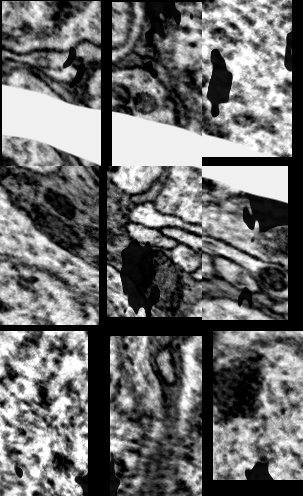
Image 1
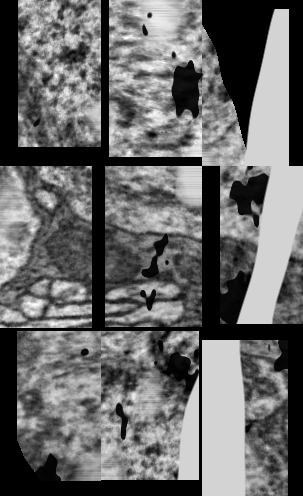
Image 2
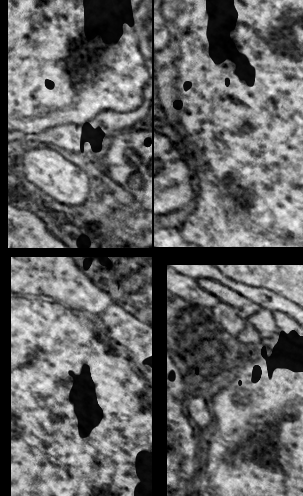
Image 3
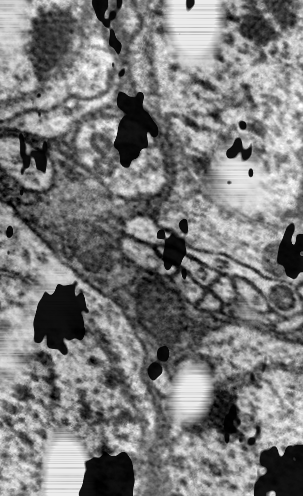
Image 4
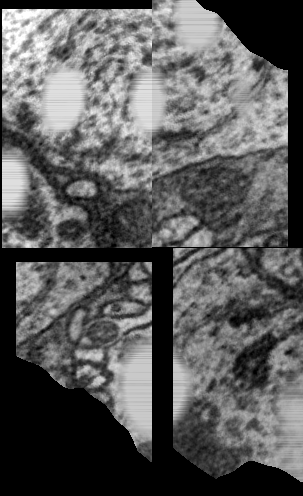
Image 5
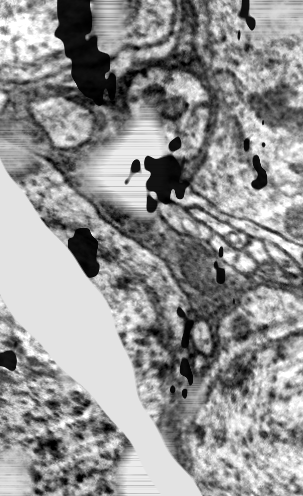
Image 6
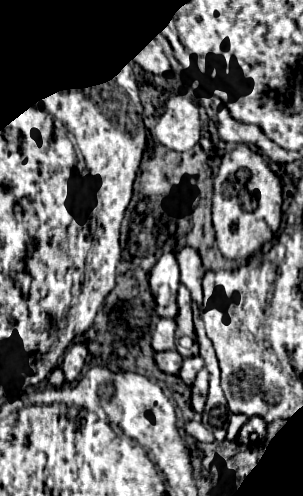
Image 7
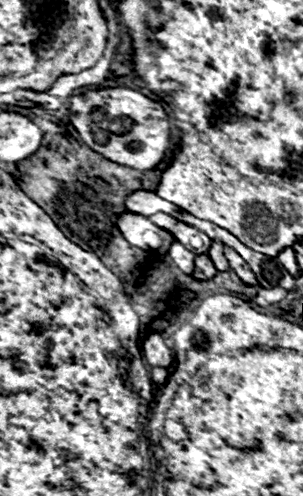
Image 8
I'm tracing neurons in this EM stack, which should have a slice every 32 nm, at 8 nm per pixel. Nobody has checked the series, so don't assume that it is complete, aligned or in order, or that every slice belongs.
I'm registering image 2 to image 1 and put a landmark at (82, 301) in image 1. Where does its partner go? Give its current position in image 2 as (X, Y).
(156, 192)

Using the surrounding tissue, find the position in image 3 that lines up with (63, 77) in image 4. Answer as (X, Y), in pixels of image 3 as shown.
(99, 92)

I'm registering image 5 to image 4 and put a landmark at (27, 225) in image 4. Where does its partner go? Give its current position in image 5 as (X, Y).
(270, 145)

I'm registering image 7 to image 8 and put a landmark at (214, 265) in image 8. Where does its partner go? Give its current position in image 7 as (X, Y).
(180, 371)

